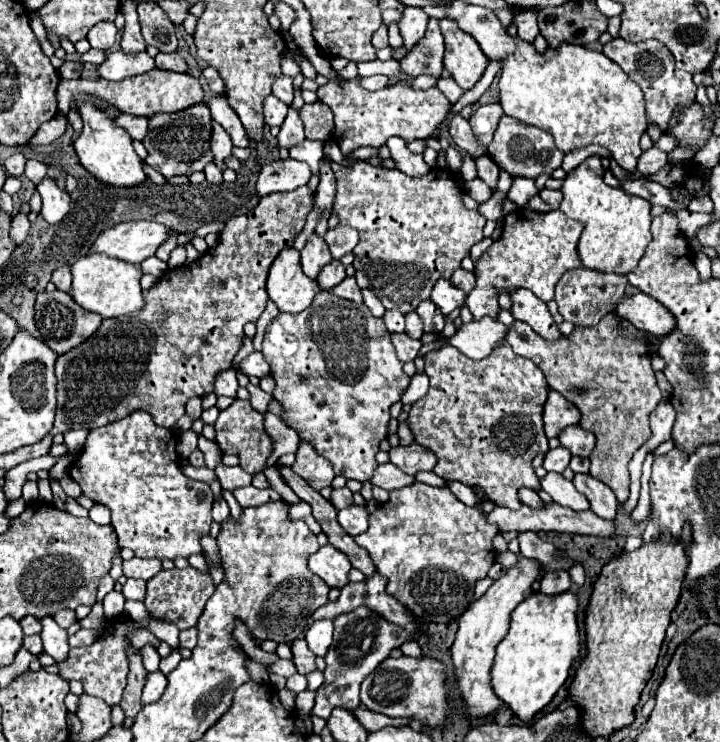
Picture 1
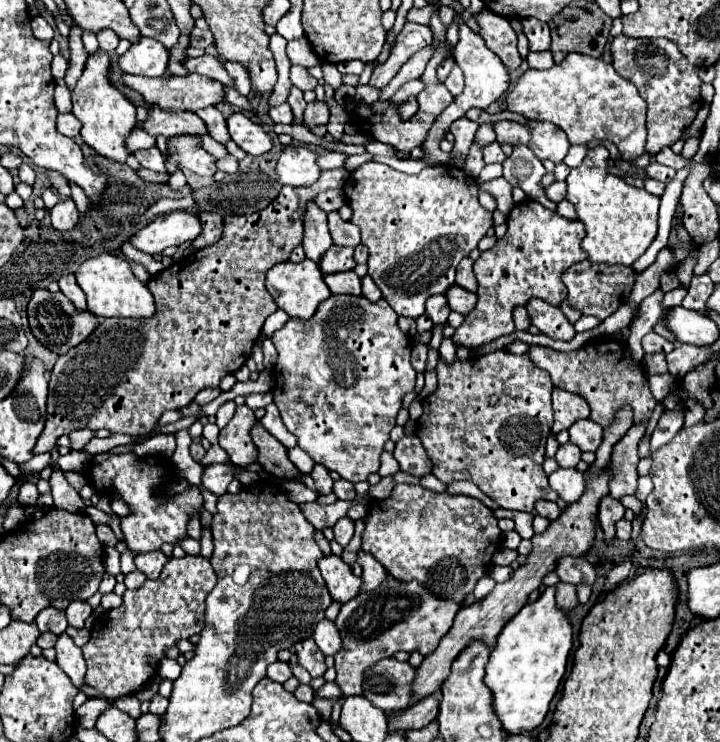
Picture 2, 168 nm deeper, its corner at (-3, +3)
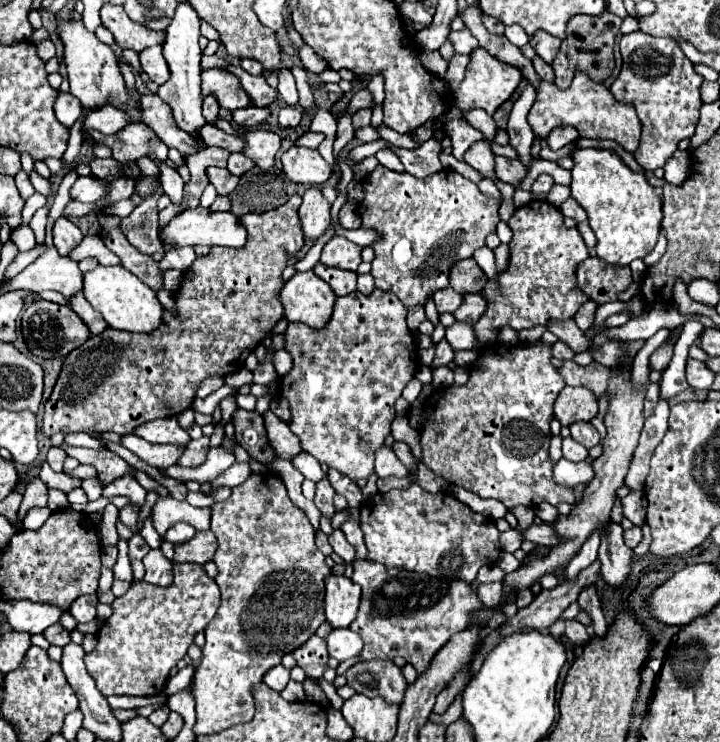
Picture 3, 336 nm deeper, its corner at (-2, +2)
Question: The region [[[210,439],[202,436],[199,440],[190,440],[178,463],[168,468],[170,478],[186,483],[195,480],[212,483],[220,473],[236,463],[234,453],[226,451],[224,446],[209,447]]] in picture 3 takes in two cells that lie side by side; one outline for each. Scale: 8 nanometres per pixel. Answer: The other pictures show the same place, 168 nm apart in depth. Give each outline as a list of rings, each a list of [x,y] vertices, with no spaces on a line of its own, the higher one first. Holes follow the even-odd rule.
[[[202,436],[199,440],[190,440],[178,459],[179,466],[196,467],[204,463],[209,452],[209,443],[207,436]]]
[[[224,446],[209,447],[209,452],[204,463],[196,467],[179,466],[176,463],[168,468],[166,476],[170,476],[170,478],[174,478],[174,480],[182,483],[195,480],[202,485],[203,482],[210,481],[212,483],[220,473],[226,471],[226,469],[236,462],[234,453],[226,451]]]

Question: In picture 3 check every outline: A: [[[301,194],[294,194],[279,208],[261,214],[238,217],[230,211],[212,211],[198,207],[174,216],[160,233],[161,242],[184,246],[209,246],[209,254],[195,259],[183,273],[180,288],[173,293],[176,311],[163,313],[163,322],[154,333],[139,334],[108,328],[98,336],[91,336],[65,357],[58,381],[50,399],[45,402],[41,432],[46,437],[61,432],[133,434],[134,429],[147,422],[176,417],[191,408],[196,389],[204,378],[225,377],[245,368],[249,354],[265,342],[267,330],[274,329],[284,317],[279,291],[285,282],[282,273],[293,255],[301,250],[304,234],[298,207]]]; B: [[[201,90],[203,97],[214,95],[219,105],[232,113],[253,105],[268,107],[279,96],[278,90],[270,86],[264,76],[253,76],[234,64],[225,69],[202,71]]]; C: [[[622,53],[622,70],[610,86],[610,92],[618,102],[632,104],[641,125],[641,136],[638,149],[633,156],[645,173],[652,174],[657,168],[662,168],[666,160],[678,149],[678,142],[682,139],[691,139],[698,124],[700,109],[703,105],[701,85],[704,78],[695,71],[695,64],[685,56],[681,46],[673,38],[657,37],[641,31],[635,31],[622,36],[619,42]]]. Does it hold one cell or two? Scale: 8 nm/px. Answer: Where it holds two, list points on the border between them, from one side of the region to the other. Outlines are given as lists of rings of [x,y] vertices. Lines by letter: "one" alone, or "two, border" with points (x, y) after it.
A: two, border (240, 217), (239, 220), (247, 231), (246, 243), (238, 248), (221, 245), (210, 247)
B: two, border (226, 69), (238, 78), (240, 85), (249, 95), (253, 104)
C: one

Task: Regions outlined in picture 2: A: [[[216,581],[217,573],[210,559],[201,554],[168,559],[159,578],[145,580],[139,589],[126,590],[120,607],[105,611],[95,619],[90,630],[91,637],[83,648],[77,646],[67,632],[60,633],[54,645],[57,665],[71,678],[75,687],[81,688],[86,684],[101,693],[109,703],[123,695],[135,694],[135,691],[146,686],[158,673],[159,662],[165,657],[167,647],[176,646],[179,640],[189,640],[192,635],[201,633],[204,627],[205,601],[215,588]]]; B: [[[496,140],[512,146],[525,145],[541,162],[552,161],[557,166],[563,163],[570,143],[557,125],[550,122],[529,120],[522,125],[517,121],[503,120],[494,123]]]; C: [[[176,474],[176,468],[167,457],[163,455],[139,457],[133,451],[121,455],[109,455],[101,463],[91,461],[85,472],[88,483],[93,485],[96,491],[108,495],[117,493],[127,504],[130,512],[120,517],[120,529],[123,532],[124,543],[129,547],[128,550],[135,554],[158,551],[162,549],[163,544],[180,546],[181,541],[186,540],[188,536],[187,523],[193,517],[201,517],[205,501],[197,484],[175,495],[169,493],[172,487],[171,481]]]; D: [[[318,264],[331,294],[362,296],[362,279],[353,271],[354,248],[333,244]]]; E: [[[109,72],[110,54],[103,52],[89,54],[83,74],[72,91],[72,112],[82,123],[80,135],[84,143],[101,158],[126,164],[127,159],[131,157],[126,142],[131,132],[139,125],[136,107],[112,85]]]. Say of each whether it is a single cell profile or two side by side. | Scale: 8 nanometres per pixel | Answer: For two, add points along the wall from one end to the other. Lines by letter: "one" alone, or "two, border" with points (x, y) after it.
A: two, border (82, 648), (81, 654), (85, 663), (84, 683)
B: one
C: one
D: two, border (352, 270), (331, 272), (324, 276)
E: one

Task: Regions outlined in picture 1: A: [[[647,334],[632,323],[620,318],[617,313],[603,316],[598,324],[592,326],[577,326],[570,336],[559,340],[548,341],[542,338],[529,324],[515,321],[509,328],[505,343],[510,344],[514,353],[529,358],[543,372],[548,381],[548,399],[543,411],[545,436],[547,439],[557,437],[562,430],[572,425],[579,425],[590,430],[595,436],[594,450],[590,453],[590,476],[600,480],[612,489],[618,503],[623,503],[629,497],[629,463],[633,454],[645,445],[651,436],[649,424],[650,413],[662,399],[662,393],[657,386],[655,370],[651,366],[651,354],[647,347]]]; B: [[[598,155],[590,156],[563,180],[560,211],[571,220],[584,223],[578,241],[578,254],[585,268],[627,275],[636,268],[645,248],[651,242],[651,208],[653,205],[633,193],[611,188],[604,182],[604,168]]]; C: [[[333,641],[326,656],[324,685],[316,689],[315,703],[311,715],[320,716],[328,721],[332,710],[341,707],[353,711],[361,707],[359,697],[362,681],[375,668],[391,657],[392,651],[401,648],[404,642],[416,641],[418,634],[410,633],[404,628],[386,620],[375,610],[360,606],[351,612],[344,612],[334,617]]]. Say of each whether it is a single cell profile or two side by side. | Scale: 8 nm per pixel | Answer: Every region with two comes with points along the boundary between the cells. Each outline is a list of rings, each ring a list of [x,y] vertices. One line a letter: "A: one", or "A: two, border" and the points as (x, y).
A: two, border (550, 389), (559, 391), (580, 412), (579, 424)
B: one
C: one

